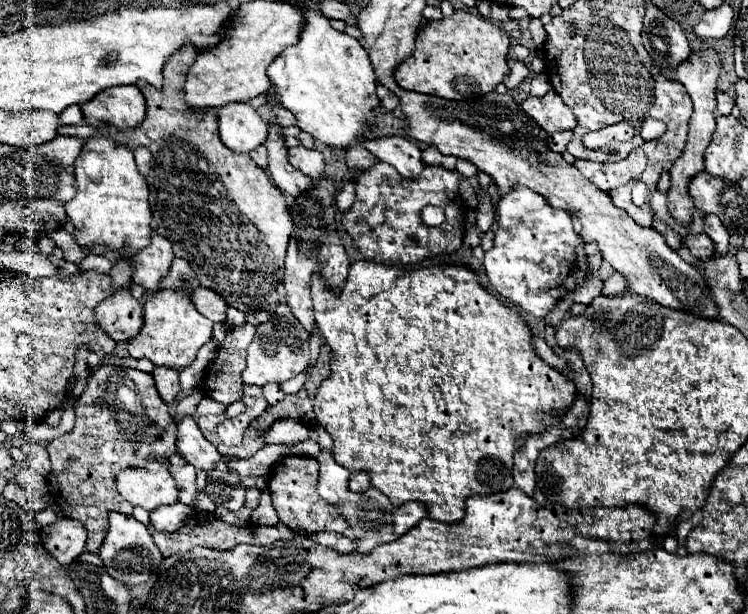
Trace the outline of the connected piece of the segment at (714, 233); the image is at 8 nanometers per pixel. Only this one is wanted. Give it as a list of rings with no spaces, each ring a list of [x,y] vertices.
[[[704,216],[704,234],[714,242],[714,256],[724,256],[728,252],[728,230],[716,216]]]

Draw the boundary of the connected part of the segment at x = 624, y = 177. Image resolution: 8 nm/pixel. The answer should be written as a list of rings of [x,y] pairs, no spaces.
[[[634,150],[626,160],[614,162],[614,164],[602,164],[602,162],[588,162],[588,160],[576,160],[574,166],[586,174],[586,178],[602,188],[604,192],[610,192],[634,178],[638,178],[646,168],[646,156],[640,150]]]

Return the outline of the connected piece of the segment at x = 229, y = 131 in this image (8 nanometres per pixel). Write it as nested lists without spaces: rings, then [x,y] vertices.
[[[228,104],[218,110],[220,138],[232,152],[252,152],[264,144],[268,136],[268,124],[248,104]]]

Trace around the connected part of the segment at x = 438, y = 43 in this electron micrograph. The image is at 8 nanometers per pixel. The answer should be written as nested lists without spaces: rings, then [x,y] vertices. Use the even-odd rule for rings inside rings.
[[[456,10],[450,18],[424,24],[424,30],[416,36],[416,50],[412,58],[404,60],[394,76],[404,90],[440,96],[446,100],[468,100],[494,92],[496,86],[504,82],[510,74],[506,64],[508,50],[510,38],[502,28],[468,10]]]

